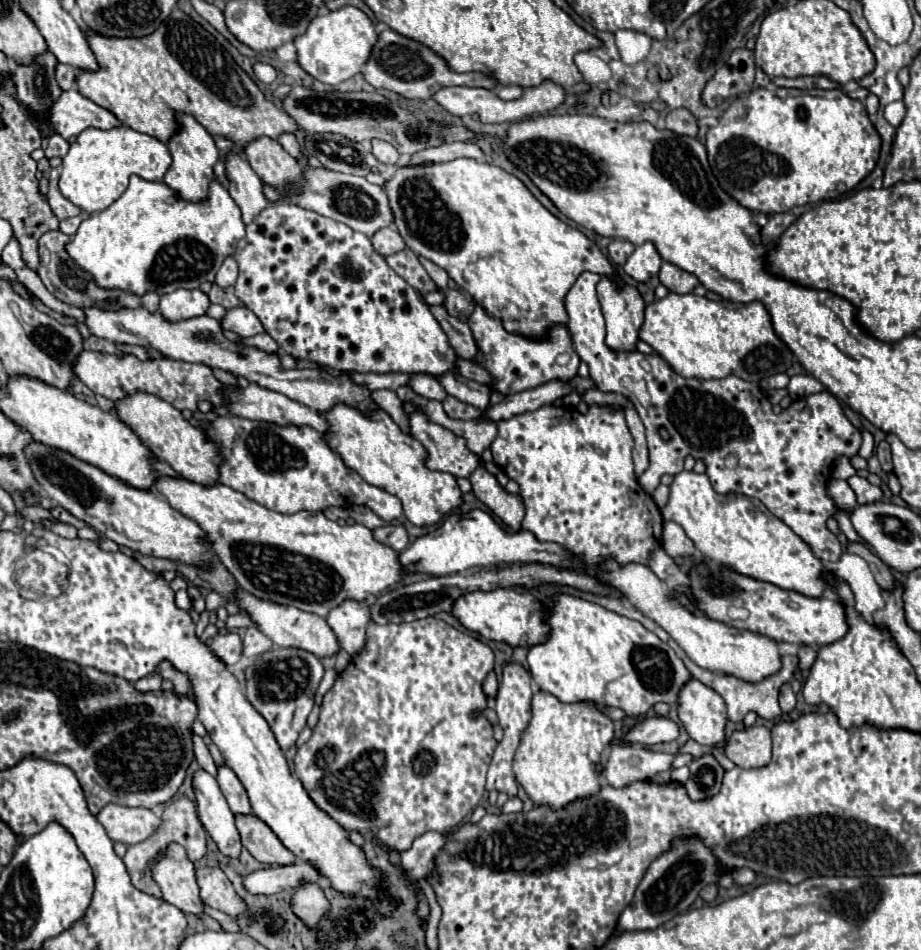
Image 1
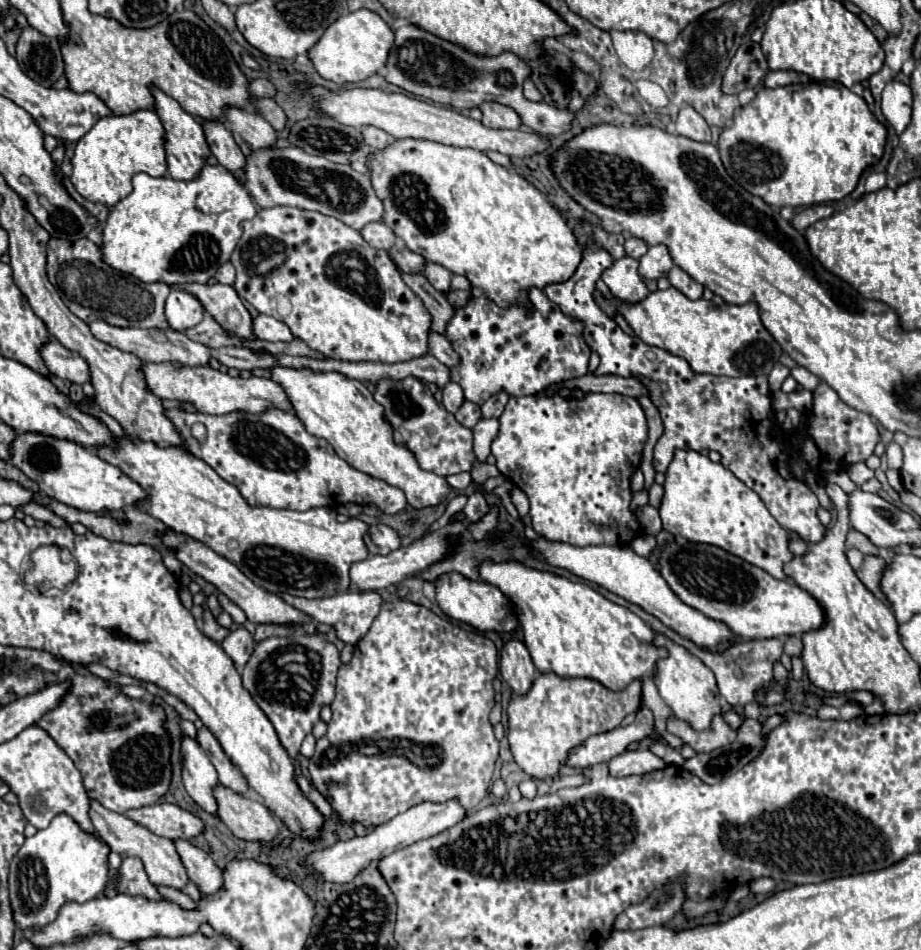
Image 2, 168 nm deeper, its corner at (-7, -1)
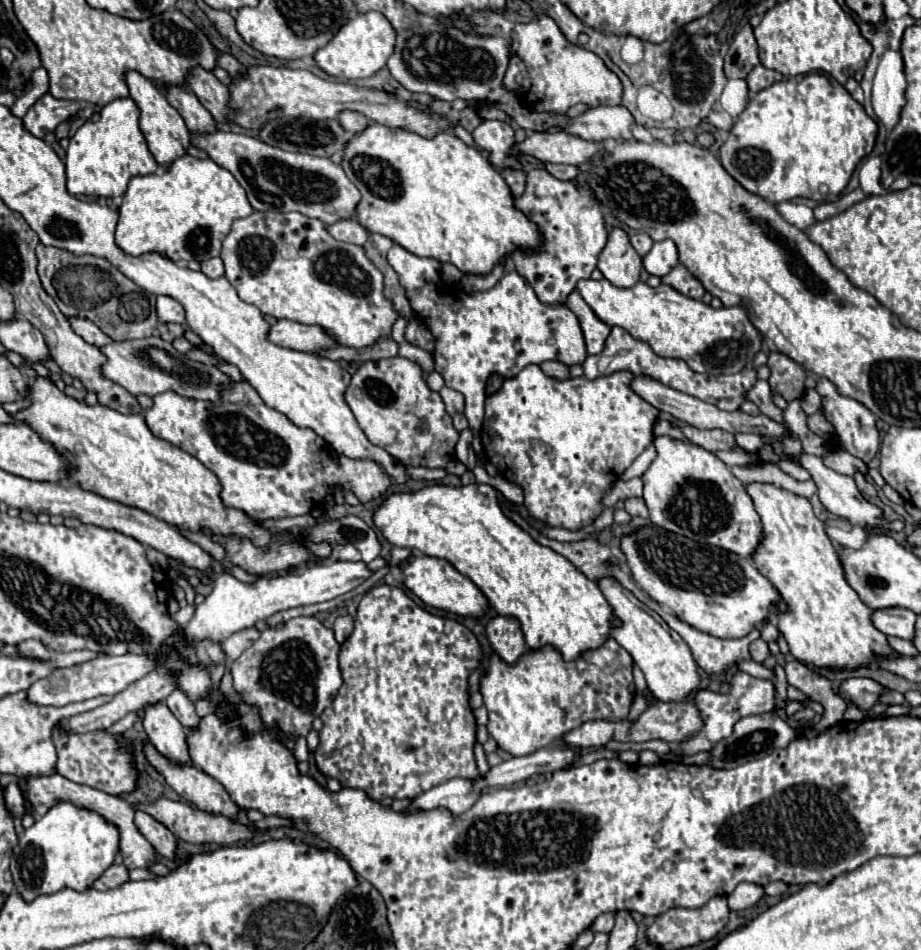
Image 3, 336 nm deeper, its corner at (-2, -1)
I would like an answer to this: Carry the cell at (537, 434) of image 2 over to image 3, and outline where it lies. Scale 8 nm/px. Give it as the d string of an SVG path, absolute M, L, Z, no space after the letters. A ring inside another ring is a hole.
M528 365L514 379L506 379L502 389L496 395L486 399L486 417L484 417L484 425L482 425L482 431L480 431L484 453L486 453L488 461L498 469L498 473L504 479L508 479L508 481L516 483L518 487L522 487L522 491L524 491L524 505L526 505L530 517L534 517L536 521L546 523L548 527L562 527L562 529L568 529L568 531L578 531L578 529L590 525L602 513L604 497L608 495L608 491L616 483L616 473L624 473L630 467L630 463L638 457L638 453L642 453L654 441L652 427L654 427L654 421L656 421L658 409L654 409L650 403L646 403L642 397L638 397L630 389L632 377L634 375L628 373L628 371L618 371L618 373L612 373L612 375L606 375L606 377L598 377L598 379L592 379L592 381L586 379L586 377L556 381L556 379L546 377L538 365Z

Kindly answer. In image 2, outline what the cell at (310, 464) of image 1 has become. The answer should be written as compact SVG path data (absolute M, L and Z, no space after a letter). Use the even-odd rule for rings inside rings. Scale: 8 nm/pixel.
M173 407L165 409L165 417L181 435L183 445L195 453L195 457L207 461L219 477L235 485L251 507L307 511L313 507L337 507L345 503L373 503L383 513L391 515L407 505L401 489L351 467L335 453L329 441L307 433L293 413L273 407L255 415L243 411L203 415L199 411ZM193 423L203 423L207 427L207 439L203 443L191 437Z

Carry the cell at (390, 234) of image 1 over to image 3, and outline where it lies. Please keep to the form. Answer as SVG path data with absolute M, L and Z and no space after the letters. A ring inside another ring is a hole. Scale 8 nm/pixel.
M352 219L328 225L328 231L338 241L346 241L346 243L354 243L354 245L364 245L370 237L370 231L366 227L362 227L358 221L352 221Z

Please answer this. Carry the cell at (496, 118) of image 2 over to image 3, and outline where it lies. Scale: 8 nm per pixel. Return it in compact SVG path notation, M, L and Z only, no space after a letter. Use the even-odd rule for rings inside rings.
M482 121L474 129L474 141L488 151L488 159L504 169L504 167L520 167L516 157L510 157L510 145L514 143L514 129L508 121Z

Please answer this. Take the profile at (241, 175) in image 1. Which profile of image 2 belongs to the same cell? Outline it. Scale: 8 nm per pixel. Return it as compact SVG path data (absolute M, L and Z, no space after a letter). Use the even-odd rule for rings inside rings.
M199 119L199 123L203 125L207 145L209 145L211 153L217 157L217 161L225 169L229 169L235 177L243 177L243 171L241 171L241 167L243 167L243 153L235 145L227 125L223 121L209 121L209 119Z

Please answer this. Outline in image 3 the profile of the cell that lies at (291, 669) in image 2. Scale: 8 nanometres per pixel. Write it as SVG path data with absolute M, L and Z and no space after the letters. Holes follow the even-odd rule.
M298 617L284 623L282 627L268 627L260 633L258 641L250 649L246 649L236 661L230 663L234 689L240 693L246 705L258 709L260 721L268 729L276 731L278 741L286 745L290 737L292 739L302 735L306 737L308 731L312 729L314 717L322 715L322 711L334 701L342 685L342 677L338 669L338 653L340 653L340 645L334 639L334 631L326 629L316 617Z

